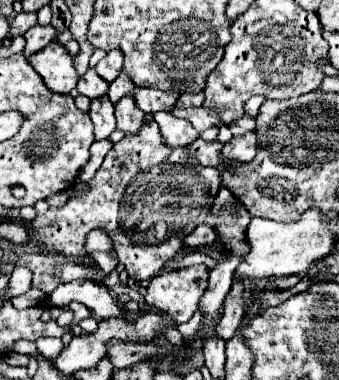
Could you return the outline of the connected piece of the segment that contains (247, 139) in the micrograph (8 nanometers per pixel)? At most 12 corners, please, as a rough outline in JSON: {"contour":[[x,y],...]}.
{"contour":[[249,130],[231,138],[223,158],[251,162],[257,152],[257,134]]}

